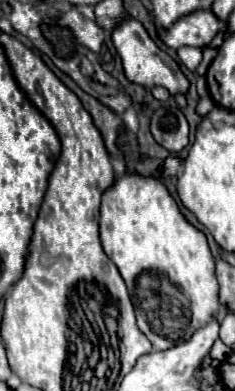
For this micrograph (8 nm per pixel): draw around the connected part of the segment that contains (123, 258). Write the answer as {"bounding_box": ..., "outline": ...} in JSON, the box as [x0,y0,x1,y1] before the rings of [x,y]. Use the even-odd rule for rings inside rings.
{"bounding_box":[101,174,219,350],"outline":[[[123,174],[103,194],[101,202],[101,242],[107,256],[119,268],[137,316],[139,330],[149,338],[155,350],[167,350],[187,342],[195,330],[207,326],[219,312],[219,284],[215,278],[215,260],[207,238],[191,226],[179,212],[175,200],[157,178]]]}

